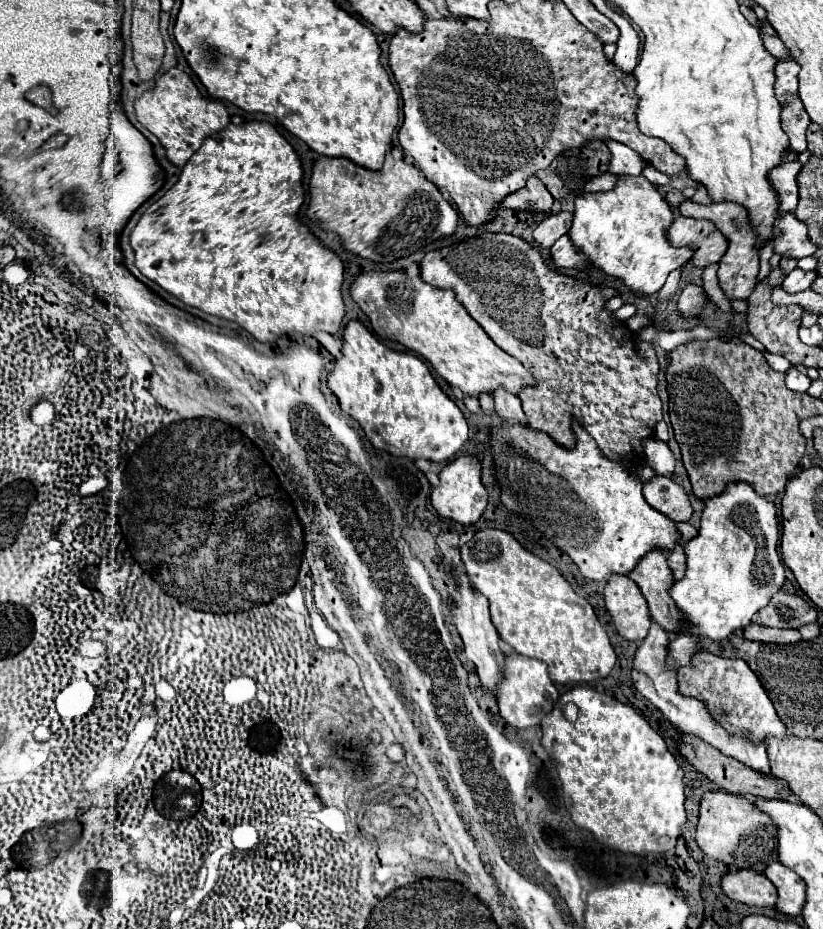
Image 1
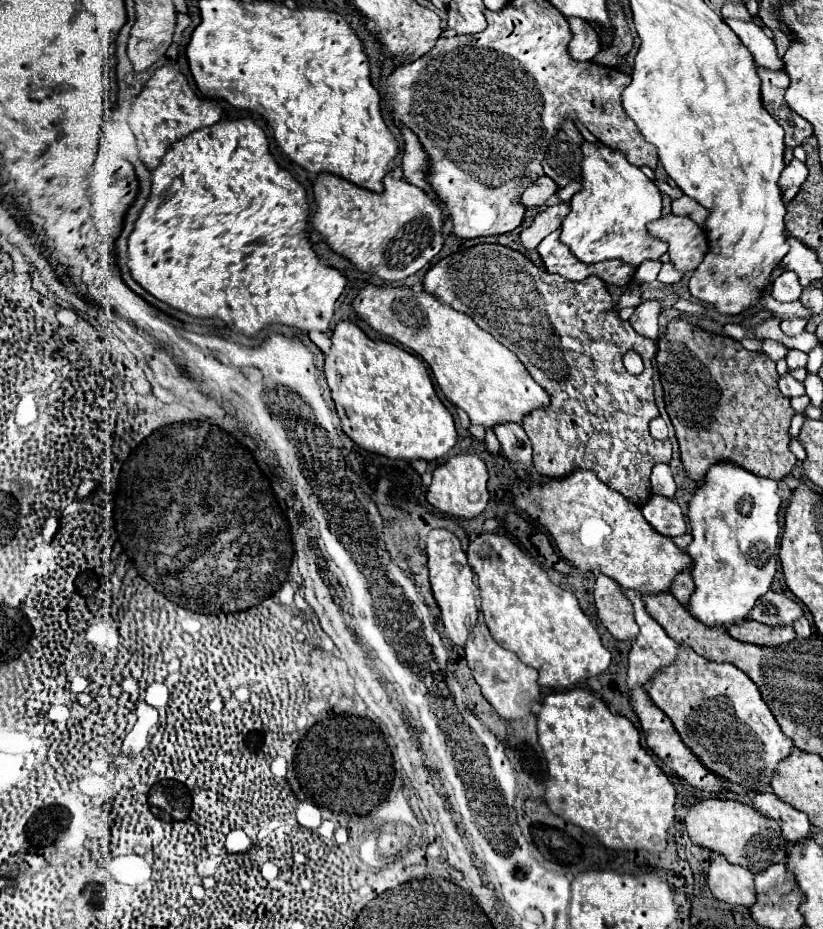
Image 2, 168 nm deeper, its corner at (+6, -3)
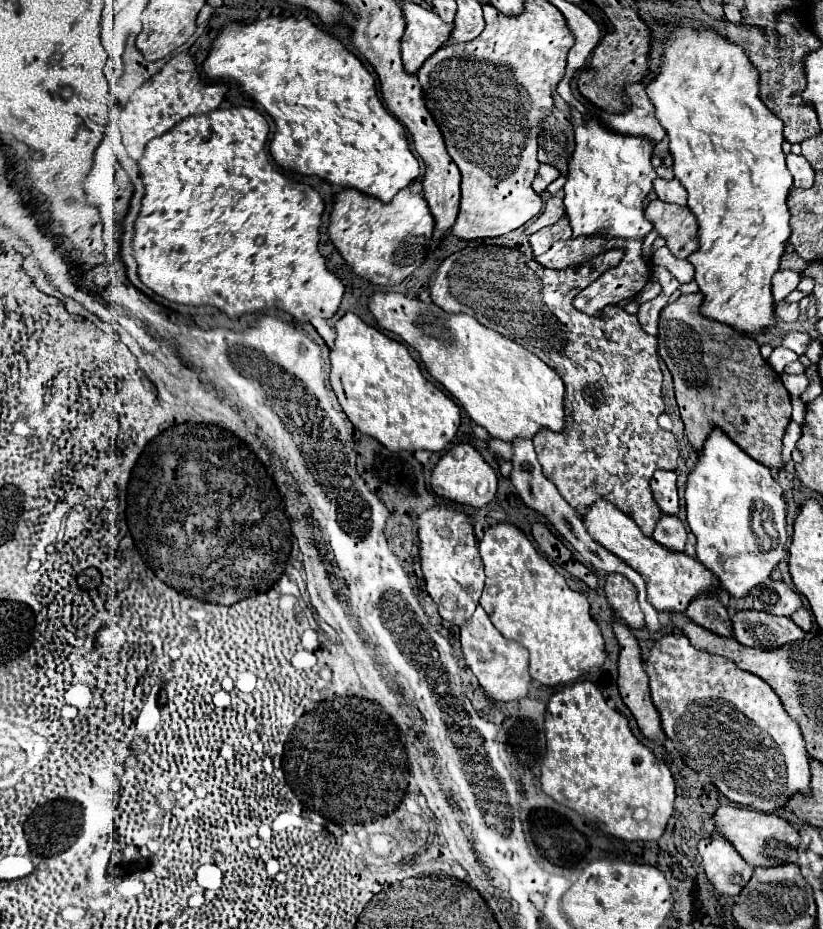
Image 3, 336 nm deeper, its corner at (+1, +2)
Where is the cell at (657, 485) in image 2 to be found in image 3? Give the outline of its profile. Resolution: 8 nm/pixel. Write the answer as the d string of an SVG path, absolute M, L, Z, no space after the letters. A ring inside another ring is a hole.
M655 472L651 478L653 498L657 500L661 514L667 514L667 516L677 516L679 512L675 480L677 480L675 472Z

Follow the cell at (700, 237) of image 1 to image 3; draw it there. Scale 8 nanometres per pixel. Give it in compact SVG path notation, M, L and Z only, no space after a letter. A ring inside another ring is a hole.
M651 200L645 208L645 218L655 226L659 236L667 240L667 248L675 258L687 258L699 248L697 222L689 208L663 200Z

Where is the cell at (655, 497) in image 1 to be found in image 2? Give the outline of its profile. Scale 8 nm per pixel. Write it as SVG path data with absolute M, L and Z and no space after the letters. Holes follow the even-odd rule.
M652 495L642 507L642 515L662 535L676 537L676 535L684 535L686 533L684 513L682 513L680 505L674 499L670 499L670 497Z

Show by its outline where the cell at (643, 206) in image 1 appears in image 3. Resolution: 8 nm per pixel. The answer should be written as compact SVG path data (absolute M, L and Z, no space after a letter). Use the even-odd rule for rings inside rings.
M571 108L571 124L575 126L575 150L569 160L569 172L567 182L563 186L565 198L565 212L571 222L573 236L593 236L603 234L607 238L645 238L651 232L649 220L643 216L643 200L653 190L653 180L657 178L651 156L653 156L653 142L643 136L631 136L631 134L619 134L599 120L595 112L581 114L579 110Z

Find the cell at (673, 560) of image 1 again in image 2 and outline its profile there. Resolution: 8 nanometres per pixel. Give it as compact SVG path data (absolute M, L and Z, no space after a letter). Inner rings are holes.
M680 571L670 587L670 593L684 605L684 601L688 601L688 593L692 593L692 579L690 579L690 571Z

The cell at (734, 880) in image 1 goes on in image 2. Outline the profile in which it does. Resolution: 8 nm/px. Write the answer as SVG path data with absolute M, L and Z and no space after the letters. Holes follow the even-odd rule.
M712 853L710 871L708 871L708 887L720 901L730 905L752 907L756 901L754 891L754 873L728 863L724 857Z

